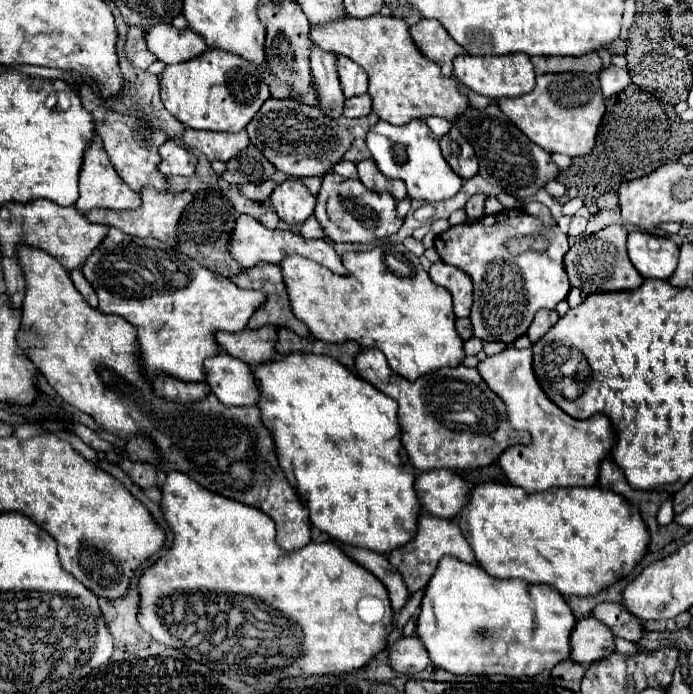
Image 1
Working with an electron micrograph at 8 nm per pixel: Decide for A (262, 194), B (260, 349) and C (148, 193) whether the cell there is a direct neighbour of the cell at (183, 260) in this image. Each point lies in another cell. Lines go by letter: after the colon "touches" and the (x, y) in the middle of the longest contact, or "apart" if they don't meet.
A: apart
B: touches (226, 331)
C: touches (142, 237)

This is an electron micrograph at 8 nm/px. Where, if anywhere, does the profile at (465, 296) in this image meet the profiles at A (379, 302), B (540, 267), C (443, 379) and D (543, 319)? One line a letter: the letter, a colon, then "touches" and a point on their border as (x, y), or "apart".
A: touches (447, 290)
B: touches (470, 277)
C: apart
D: apart

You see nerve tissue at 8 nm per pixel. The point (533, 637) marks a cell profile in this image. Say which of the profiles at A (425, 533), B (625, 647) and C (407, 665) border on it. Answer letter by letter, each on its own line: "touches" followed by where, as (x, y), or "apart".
A: touches (442, 558)
B: apart
C: touches (425, 649)

